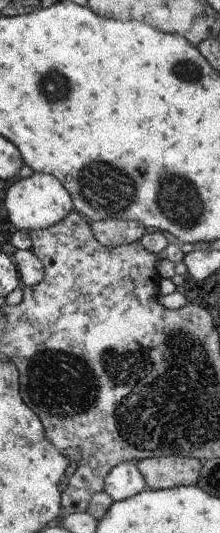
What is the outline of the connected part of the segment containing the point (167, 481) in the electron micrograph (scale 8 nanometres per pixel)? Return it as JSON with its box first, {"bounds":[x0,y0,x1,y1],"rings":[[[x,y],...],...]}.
{"bounds":[136,453,203,490],"rings":[[[179,453],[160,458],[147,458],[136,463],[148,490],[196,486],[203,464],[199,459]]]}

